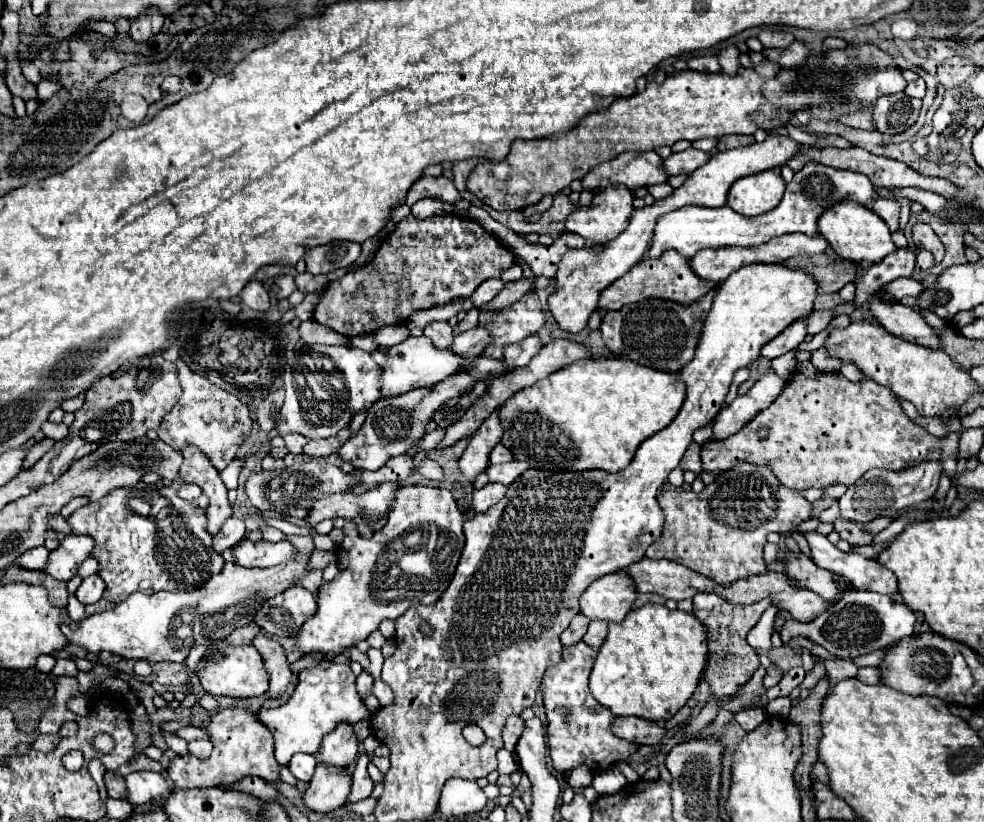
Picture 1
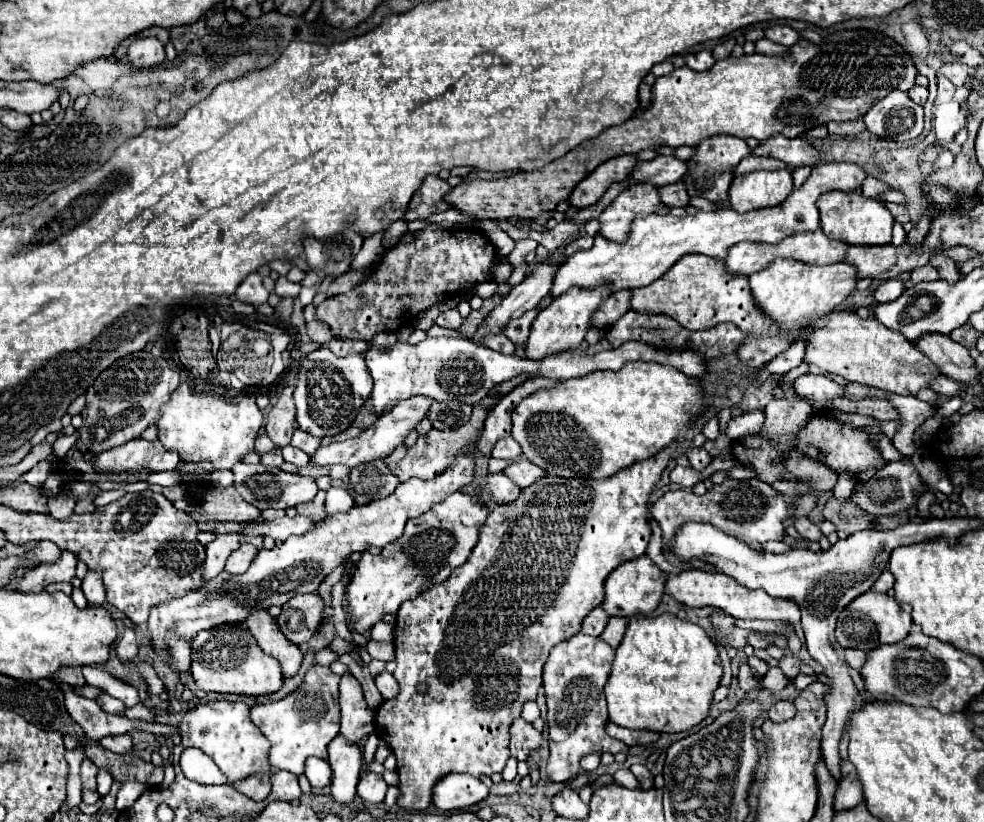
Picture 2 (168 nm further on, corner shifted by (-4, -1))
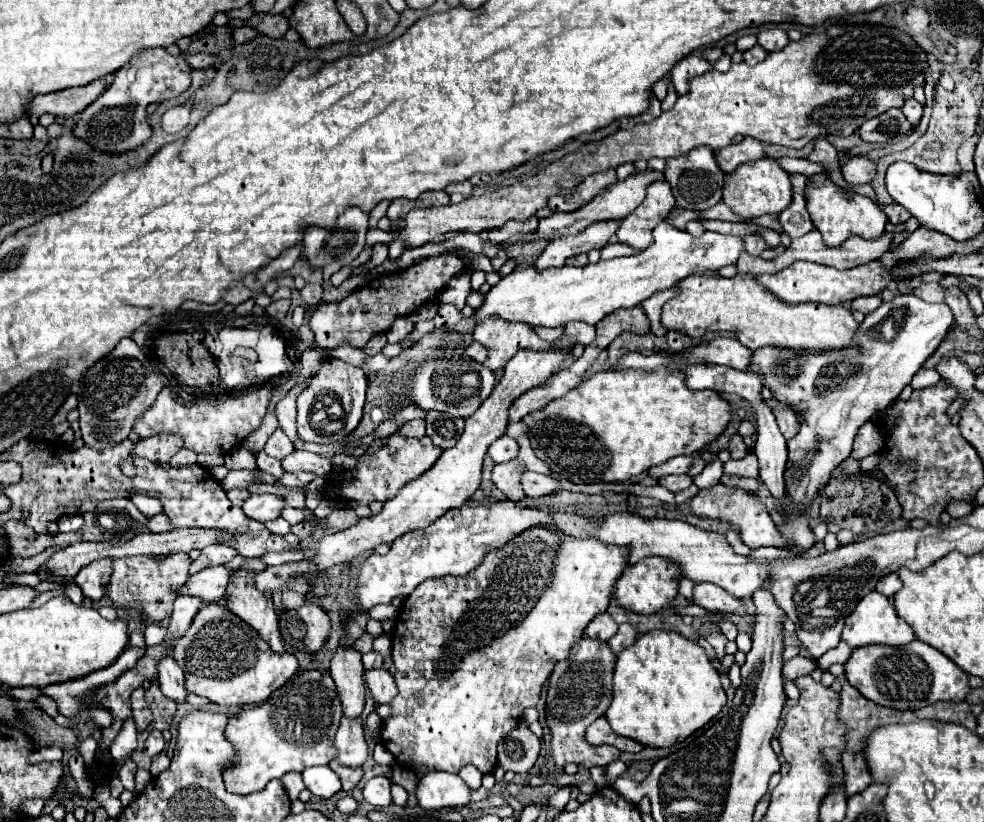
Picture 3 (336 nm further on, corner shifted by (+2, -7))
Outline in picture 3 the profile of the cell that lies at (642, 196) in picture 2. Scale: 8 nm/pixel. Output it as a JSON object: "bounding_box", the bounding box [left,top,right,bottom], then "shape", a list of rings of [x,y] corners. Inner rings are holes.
{"bounding_box":[616,182,676,250],"shape":[[[652,182],[648,186],[644,202],[622,220],[616,236],[620,242],[630,244],[638,250],[644,250],[652,244],[652,230],[666,220],[670,210],[674,208],[676,198],[668,182]]]}

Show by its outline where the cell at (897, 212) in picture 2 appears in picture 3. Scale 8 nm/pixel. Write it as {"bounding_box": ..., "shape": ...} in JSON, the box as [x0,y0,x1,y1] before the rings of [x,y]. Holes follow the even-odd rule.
{"bounding_box":[882,204,910,224],"shape":[[[890,204],[890,206],[882,206],[882,210],[886,212],[886,216],[888,216],[888,220],[892,222],[892,224],[904,224],[908,218],[910,218],[910,214],[908,214],[908,210],[904,210],[904,206],[900,206],[900,204]]]}

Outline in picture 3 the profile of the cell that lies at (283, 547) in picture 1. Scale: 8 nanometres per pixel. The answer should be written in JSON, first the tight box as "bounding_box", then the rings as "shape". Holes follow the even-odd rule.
{"bounding_box":[178,566,232,602],"shape":[[[216,566],[216,568],[204,568],[198,574],[192,574],[188,582],[178,590],[178,596],[198,596],[204,602],[212,602],[226,592],[226,584],[232,578],[232,570],[226,566]]]}

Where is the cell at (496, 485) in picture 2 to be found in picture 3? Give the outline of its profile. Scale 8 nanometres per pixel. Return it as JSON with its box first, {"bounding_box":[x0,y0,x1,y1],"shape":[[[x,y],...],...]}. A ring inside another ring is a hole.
{"bounding_box":[492,460,526,502],"shape":[[[510,460],[506,464],[496,464],[492,470],[492,482],[496,484],[496,488],[500,488],[508,496],[508,500],[520,502],[526,496],[520,486],[520,478],[524,472],[526,472],[526,468],[518,460]]]}

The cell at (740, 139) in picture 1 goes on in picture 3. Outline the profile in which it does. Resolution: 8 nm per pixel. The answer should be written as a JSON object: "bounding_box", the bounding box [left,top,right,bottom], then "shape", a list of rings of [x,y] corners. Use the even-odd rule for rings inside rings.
{"bounding_box":[664,146,724,210],"shape":[[[700,146],[690,150],[680,158],[668,158],[664,178],[670,182],[672,192],[676,196],[676,204],[686,210],[708,210],[722,200],[722,186],[724,186],[724,172],[718,168],[714,150],[708,146]]]}

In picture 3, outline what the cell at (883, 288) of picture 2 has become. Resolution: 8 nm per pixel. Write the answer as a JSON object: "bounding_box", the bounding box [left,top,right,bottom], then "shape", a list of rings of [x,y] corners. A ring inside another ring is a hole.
{"bounding_box":[848,296,882,314],"shape":[[[864,296],[864,298],[852,300],[852,302],[848,304],[848,308],[850,308],[850,310],[860,310],[860,312],[868,314],[868,312],[876,310],[880,304],[882,304],[882,298],[880,298],[880,296]]]}

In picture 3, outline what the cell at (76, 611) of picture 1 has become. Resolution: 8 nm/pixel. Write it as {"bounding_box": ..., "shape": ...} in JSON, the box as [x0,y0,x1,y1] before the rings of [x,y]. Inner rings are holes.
{"bounding_box":[63,582,82,604],"shape":[[[63,582],[63,588],[66,596],[74,602],[74,604],[82,604],[82,590],[76,586],[76,582]]]}

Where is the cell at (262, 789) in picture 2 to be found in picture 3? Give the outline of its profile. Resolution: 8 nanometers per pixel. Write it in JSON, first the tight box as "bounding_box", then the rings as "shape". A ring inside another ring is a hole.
{"bounding_box":[222,670,340,796],"shape":[[[306,670],[292,676],[270,700],[256,708],[242,710],[228,720],[226,738],[234,746],[236,758],[222,770],[226,790],[246,796],[264,790],[270,780],[282,778],[288,772],[302,772],[308,766],[328,764],[336,756],[332,738],[340,726],[340,718],[340,696],[328,672]]]}

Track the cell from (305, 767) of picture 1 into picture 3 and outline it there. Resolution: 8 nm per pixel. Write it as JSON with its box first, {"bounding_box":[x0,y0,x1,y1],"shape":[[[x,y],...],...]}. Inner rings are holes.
{"bounding_box":[302,766,340,798],"shape":[[[312,766],[302,772],[306,788],[318,798],[330,798],[340,792],[340,778],[328,766]]]}

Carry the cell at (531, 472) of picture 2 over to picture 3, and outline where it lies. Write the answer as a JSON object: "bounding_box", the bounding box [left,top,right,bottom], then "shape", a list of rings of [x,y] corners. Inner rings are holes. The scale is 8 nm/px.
{"bounding_box":[522,472,560,498],"shape":[[[526,472],[524,474],[522,488],[524,488],[526,496],[532,496],[532,498],[540,498],[540,496],[560,492],[558,480],[554,480],[552,476],[546,476],[546,474],[536,474],[536,472]]]}

